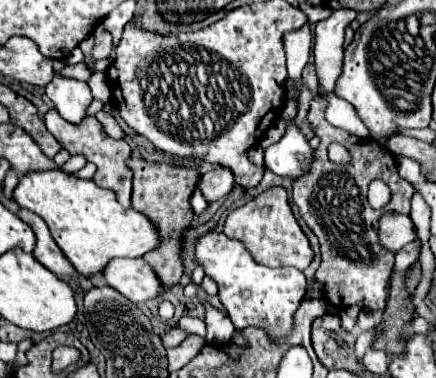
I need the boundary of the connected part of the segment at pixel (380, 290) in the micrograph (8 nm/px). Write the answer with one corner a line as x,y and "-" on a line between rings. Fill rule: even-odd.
318,97
312,101
308,119
314,133
320,137
320,147
316,149
314,167
306,175
302,175
302,179
294,181
292,199
298,205
300,215
320,241
322,265
316,271
316,281
324,285
326,301
334,307
352,305
346,303
344,299
346,297
352,299
352,285
354,285
354,289
360,289
362,293
364,307
372,311
384,311
388,279
394,267
394,253
382,247
378,241
378,221
382,217
382,211
374,211
368,205
366,191
370,181
382,179
392,191
392,199
386,205
386,209
410,215
410,199
414,195
414,187
408,181
400,179
400,175
396,173
396,159
390,153
380,151
372,139
362,139
330,125
324,117
326,107
328,107
326,99
-
334,141
340,141
352,153
350,167
338,167
330,163
326,151
328,145

